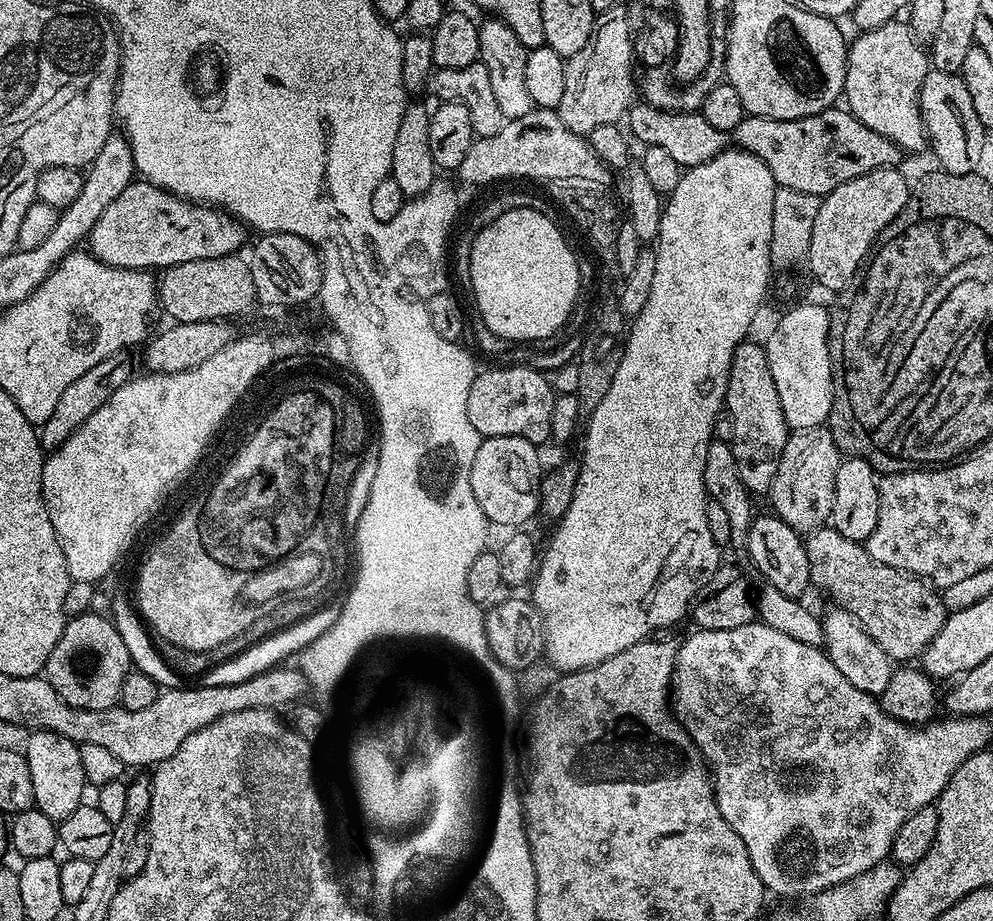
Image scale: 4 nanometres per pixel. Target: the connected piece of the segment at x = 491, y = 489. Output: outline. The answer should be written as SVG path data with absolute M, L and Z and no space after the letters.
M514 434L481 439L478 454L474 454L474 466L470 466L470 490L474 490L474 498L478 506L482 506L482 514L486 514L493 525L524 526L532 515L537 515L542 479L540 451L537 445Z

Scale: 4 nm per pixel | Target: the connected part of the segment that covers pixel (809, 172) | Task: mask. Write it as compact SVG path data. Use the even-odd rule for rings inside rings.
M833 106L824 112L810 114L797 120L766 120L763 116L745 115L744 119L738 122L734 138L737 149L754 154L762 162L766 162L766 170L770 170L779 187L821 198L842 186L842 182L850 182L850 178L858 178L870 170L899 165L900 156L902 157L902 149L890 142L890 138L862 126L862 122L858 122L856 116L840 106Z

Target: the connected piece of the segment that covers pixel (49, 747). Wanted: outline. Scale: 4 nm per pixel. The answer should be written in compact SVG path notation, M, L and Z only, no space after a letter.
M32 732L29 737L28 745L23 745L22 751L30 766L30 779L34 782L34 806L59 822L74 814L74 810L78 810L78 806L86 800L80 745L70 738L62 738L62 734L57 732Z

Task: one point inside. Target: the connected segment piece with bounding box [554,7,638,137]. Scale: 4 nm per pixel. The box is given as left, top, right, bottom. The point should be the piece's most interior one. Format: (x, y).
(609, 88)

